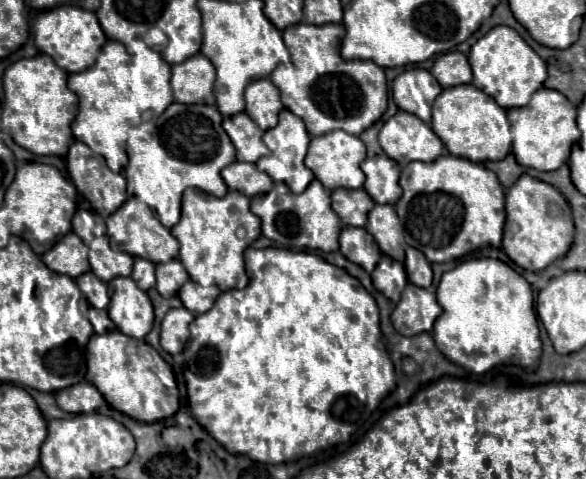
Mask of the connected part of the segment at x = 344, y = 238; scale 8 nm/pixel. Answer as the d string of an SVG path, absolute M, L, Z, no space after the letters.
M344 227L340 233L340 251L342 255L360 265L364 271L372 273L376 261L380 259L380 249L374 237L362 227Z

